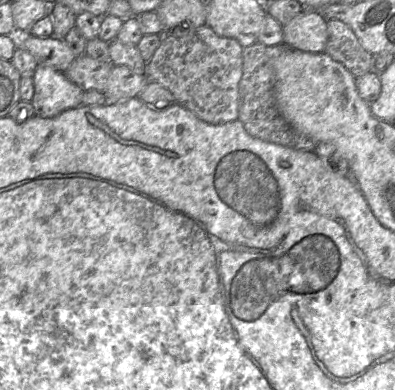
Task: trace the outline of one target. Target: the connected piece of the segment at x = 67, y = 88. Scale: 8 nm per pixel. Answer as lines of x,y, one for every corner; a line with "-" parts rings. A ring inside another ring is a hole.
37,66
33,74
35,115
52,118
63,111
82,105
84,91
71,82
64,72
48,66

